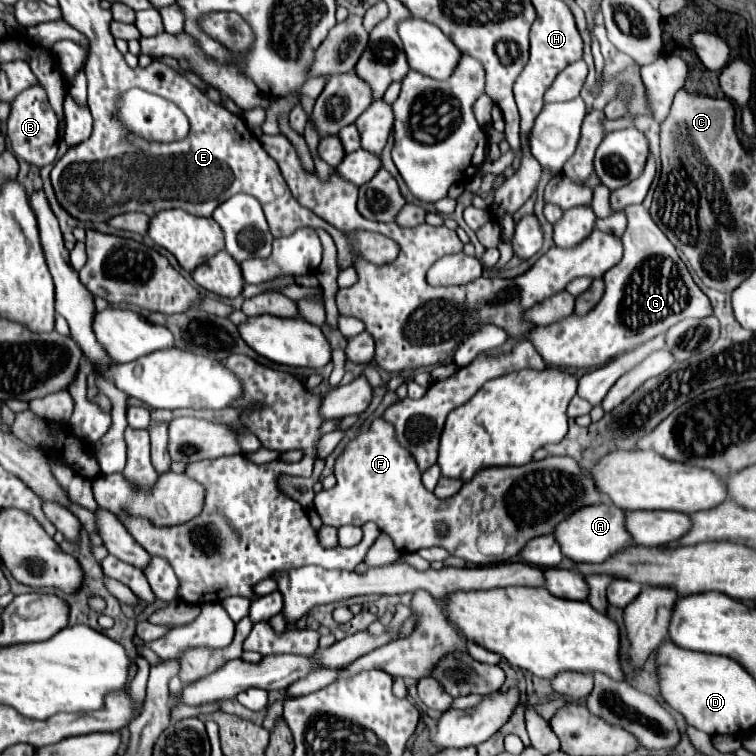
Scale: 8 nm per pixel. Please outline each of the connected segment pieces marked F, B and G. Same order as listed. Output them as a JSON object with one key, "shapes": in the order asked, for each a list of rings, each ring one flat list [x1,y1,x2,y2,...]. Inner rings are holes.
{"shapes":[[[375,418,365,432,345,446,335,460,335,478,337,484,331,490,321,490,315,496,315,510,323,524,339,528,345,524,363,526,365,522,375,522,381,532,391,536,401,554,441,546,451,556,473,564,515,560,529,540,553,534,557,524,573,516,579,508,605,502,591,472,569,456,547,456,545,460,531,460,525,466,513,468,485,468,471,482,463,484,455,496,439,500,423,488,415,458,407,448,399,446,395,426,383,418],[487,498,491,500,489,504,485,504],[463,506,471,506,471,514,465,514],[439,522,447,526,445,534,439,534],[491,530,505,532,507,548,501,556,489,558,479,552,477,538]],[[33,86,23,90,15,102,11,104,11,114,7,120,7,136,11,142,11,150,17,158,21,158,27,164,33,164,37,168,53,164,57,156,57,144,59,144,59,132,57,132,57,116,49,106,47,94,41,86]],[[633,204,621,212,627,216,627,228,621,236,625,254,615,268,605,272,605,294,599,304,583,316,573,312,567,320,539,326,529,334,549,368,599,368,685,318,713,314,709,298,693,282,673,244,657,228,643,204]]]}

